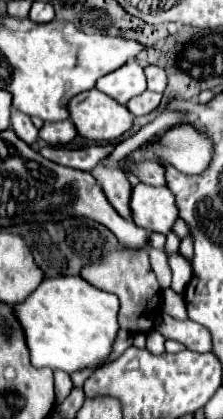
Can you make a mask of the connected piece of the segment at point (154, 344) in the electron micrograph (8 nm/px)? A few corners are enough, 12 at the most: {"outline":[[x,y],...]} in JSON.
{"outline":[[154,329],[148,333],[146,349],[164,353],[164,337]]}

